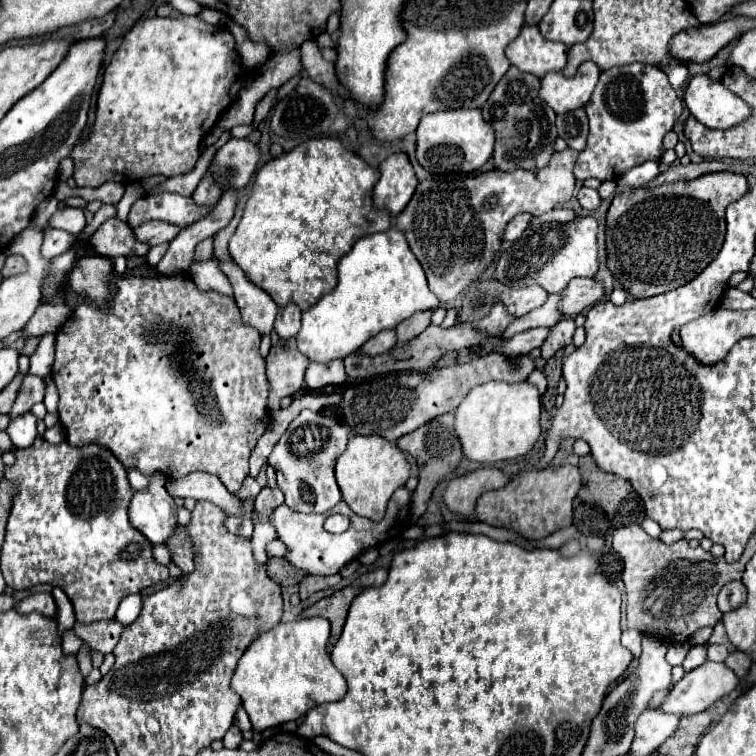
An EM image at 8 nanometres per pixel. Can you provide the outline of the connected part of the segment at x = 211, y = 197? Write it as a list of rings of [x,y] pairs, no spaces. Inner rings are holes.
[[[205,173],[203,179],[199,181],[195,193],[193,193],[193,199],[195,203],[199,205],[209,205],[213,207],[221,197],[221,191],[219,191],[219,185],[215,183],[215,179],[211,179],[211,173]]]

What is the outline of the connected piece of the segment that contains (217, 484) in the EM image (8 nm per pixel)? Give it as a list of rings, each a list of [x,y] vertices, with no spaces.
[[[191,473],[183,479],[169,479],[165,487],[171,497],[209,501],[221,507],[227,515],[243,515],[243,503],[223,487],[219,477],[211,473]]]

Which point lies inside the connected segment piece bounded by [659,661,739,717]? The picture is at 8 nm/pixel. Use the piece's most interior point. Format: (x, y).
(699, 689)

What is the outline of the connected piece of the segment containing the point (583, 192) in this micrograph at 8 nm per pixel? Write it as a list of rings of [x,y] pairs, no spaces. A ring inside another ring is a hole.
[[[581,187],[581,189],[579,189],[577,201],[579,201],[579,205],[581,205],[583,209],[587,209],[587,211],[593,211],[593,209],[597,209],[597,207],[601,205],[601,197],[599,197],[597,189],[589,189],[589,187]]]

